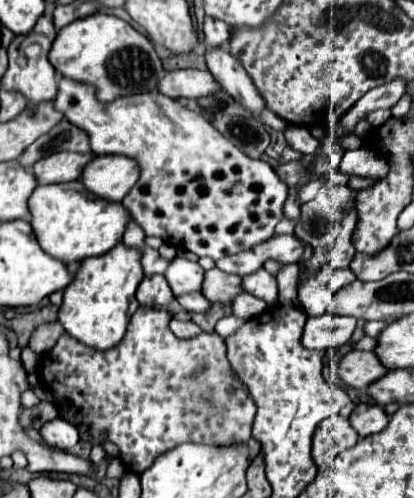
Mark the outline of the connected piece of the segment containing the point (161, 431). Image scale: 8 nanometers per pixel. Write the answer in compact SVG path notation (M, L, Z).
M139 306L129 320L129 328L117 344L105 352L95 348L85 348L79 340L61 334L51 352L39 358L39 380L41 384L65 406L61 406L59 416L75 426L87 428L91 434L91 444L99 446L109 440L119 446L121 462L133 474L145 472L157 456L183 444L183 442L203 442L203 444L237 444L251 438L251 426L257 414L257 406L249 396L245 384L233 374L227 356L225 340L215 332L203 332L197 338L179 340L169 328L171 314L163 308Z

